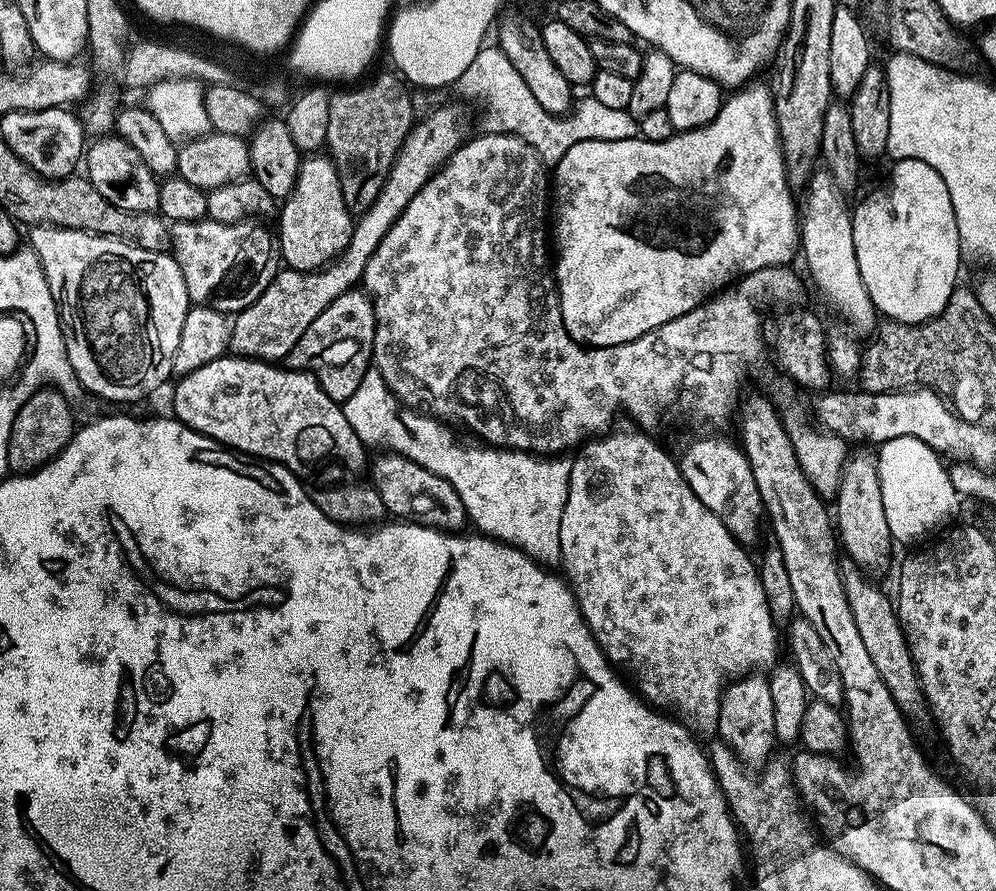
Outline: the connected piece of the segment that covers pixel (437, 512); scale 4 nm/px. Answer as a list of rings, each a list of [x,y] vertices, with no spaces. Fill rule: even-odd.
[[[387,450],[371,457],[372,477],[370,483],[375,488],[378,498],[382,498],[382,506],[389,517],[409,524],[421,524],[427,528],[438,528],[442,532],[460,532],[466,524],[468,515],[462,506],[462,498],[458,498],[458,490],[446,482],[446,478],[438,478],[426,466],[418,466],[405,456]]]

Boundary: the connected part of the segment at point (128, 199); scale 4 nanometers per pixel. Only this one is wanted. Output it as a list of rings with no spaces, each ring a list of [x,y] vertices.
[[[105,134],[93,139],[87,145],[82,161],[86,179],[106,198],[106,202],[114,202],[122,210],[130,212],[156,212],[158,209],[158,177],[142,162],[142,154],[130,146],[121,136]]]

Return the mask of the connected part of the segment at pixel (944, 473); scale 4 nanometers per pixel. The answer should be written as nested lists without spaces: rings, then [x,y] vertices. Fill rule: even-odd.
[[[913,436],[888,439],[879,445],[876,452],[877,468],[879,470],[879,485],[882,486],[882,504],[886,515],[886,524],[890,528],[895,543],[908,544],[918,537],[932,531],[938,524],[946,521],[956,508],[958,494],[950,482],[948,468],[942,466],[943,459],[932,447],[921,439]]]

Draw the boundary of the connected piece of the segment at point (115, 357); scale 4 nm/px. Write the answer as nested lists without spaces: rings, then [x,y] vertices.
[[[36,226],[31,232],[30,246],[38,254],[46,282],[56,299],[66,354],[81,389],[104,400],[128,404],[166,383],[168,376],[173,375],[174,350],[178,350],[178,334],[182,334],[182,322],[186,322],[190,307],[180,263],[167,251],[142,250],[127,240],[93,232],[55,226]]]

